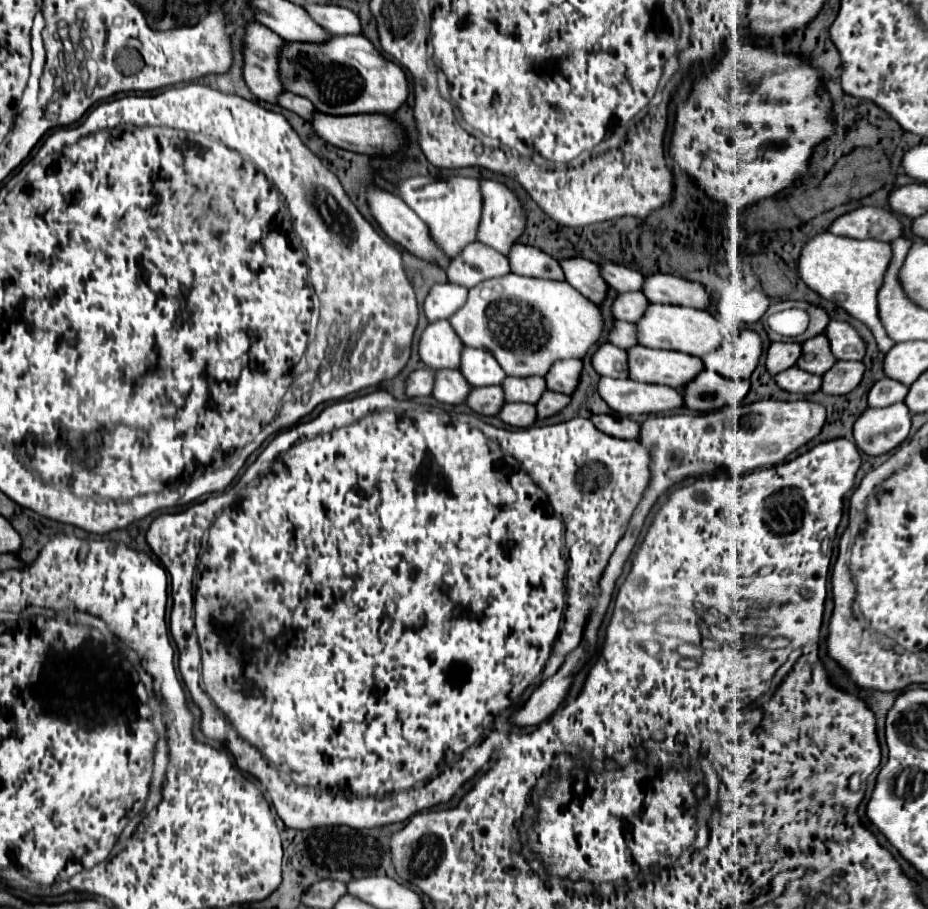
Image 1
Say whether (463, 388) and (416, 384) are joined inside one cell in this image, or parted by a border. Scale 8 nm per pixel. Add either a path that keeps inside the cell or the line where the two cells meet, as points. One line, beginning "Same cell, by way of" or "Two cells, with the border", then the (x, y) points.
Two cells, with the border (431, 398), (433, 387), (435, 384), (435, 373)

